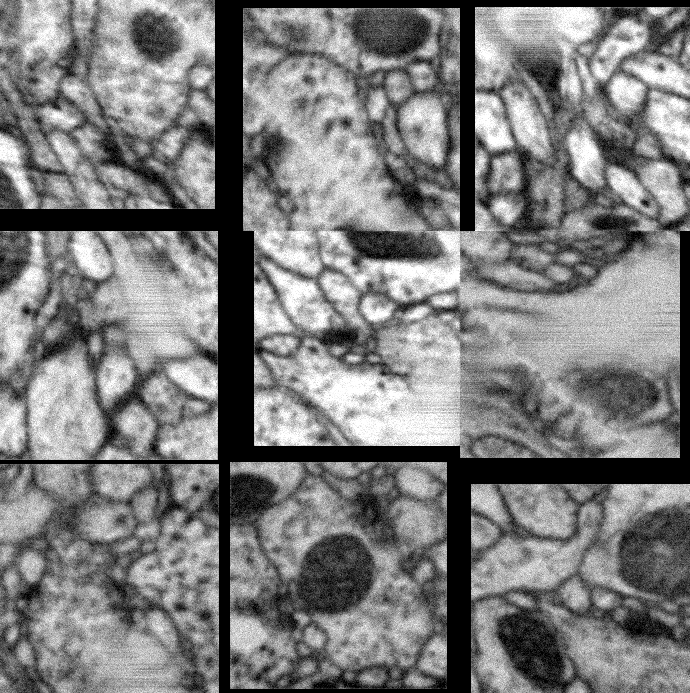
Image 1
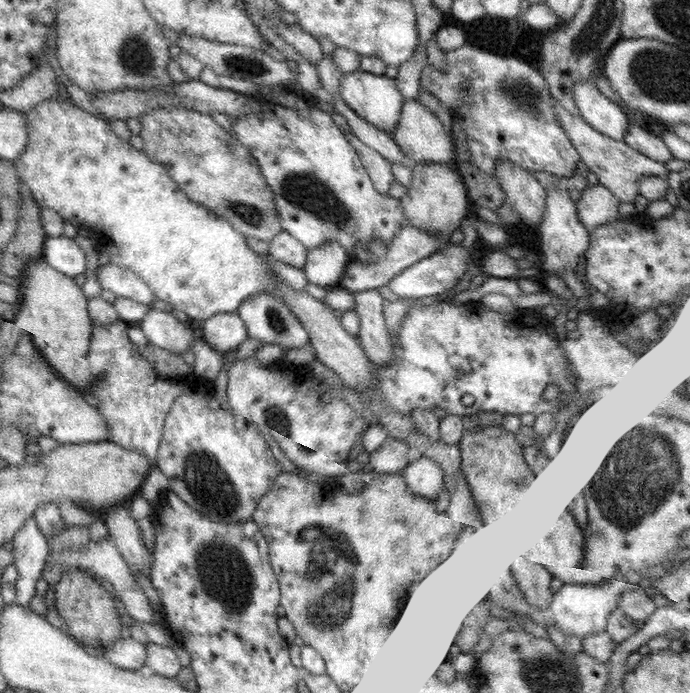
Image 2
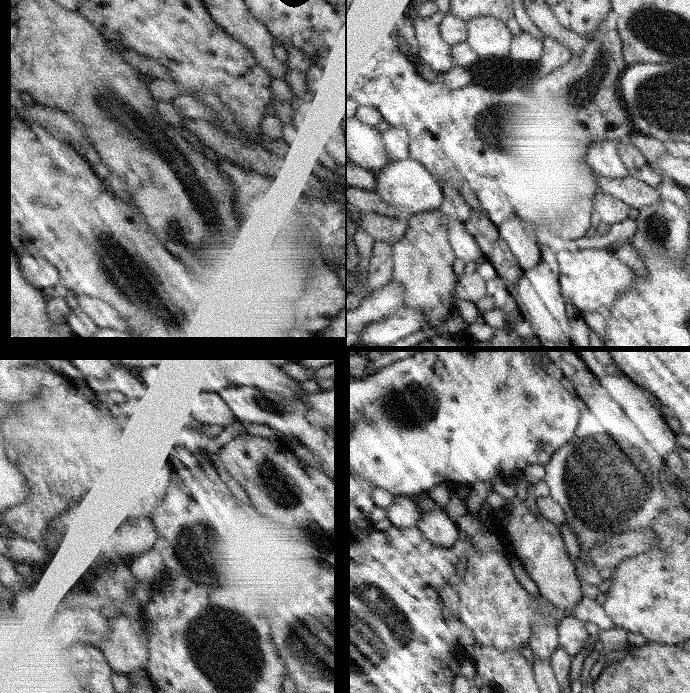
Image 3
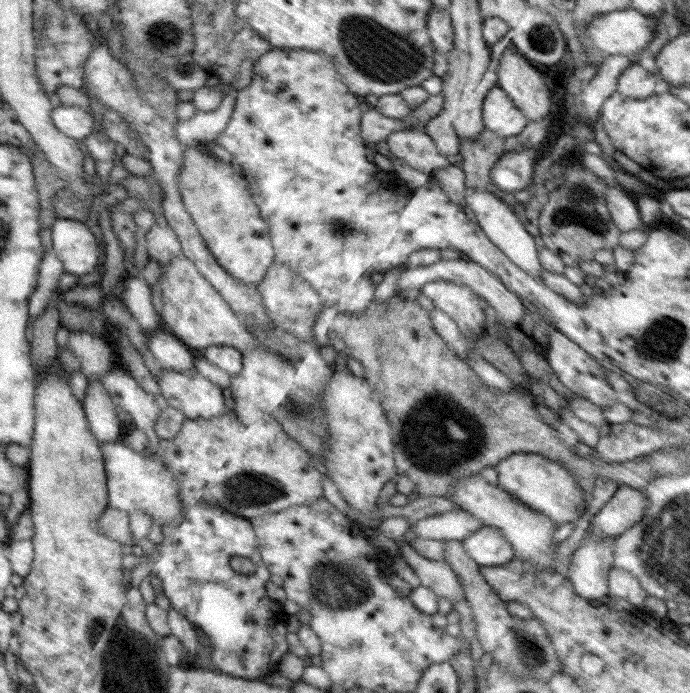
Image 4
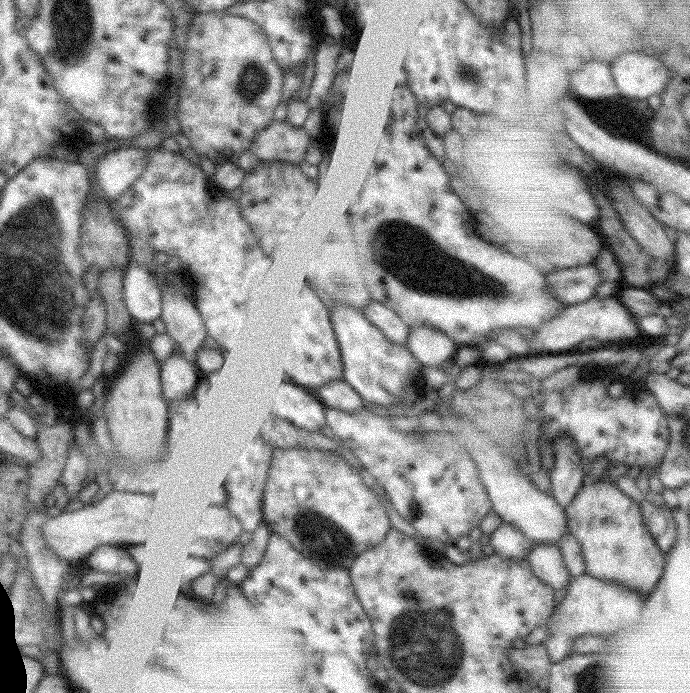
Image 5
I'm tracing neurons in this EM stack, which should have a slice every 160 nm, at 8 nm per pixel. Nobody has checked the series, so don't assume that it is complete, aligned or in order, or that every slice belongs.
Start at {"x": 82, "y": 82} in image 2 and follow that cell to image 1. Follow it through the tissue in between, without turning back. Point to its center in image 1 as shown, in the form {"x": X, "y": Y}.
{"x": 138, "y": 78}

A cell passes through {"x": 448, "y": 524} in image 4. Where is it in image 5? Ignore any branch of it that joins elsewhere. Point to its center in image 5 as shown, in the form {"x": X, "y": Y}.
{"x": 507, "y": 541}

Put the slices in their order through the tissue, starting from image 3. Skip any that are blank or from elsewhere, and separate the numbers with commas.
3, 2, 5, 1, 4

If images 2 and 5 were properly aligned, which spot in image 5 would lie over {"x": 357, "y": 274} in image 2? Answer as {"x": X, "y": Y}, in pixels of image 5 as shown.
{"x": 466, "y": 340}

